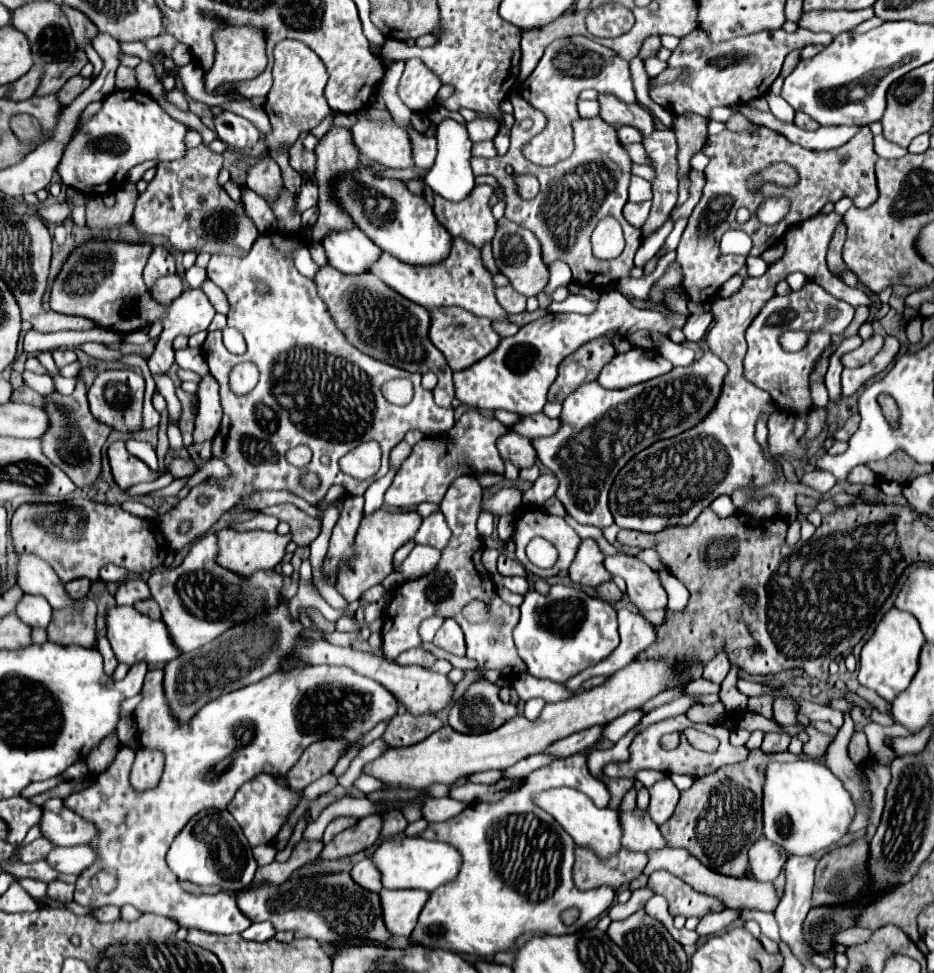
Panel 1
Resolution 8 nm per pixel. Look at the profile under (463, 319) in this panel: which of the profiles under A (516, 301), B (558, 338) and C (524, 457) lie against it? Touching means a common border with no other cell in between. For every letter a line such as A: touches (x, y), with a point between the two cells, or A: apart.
A: apart
B: touches (479, 359)
C: apart

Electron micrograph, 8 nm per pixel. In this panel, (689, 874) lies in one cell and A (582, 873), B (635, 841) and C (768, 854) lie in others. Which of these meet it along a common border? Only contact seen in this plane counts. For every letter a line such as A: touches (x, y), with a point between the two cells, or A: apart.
A: touches (647, 860)
B: touches (655, 850)
C: touches (761, 881)

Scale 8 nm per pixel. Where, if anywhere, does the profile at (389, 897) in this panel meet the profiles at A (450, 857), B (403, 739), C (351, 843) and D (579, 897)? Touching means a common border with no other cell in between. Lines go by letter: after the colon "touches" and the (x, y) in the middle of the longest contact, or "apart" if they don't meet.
A: touches (406, 888)
B: apart
C: apart
D: touches (419, 914)

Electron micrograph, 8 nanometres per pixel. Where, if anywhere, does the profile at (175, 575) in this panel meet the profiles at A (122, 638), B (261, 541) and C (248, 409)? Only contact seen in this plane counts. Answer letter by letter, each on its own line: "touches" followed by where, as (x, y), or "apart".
A: touches (169, 635)
B: touches (228, 568)
C: touches (199, 537)

